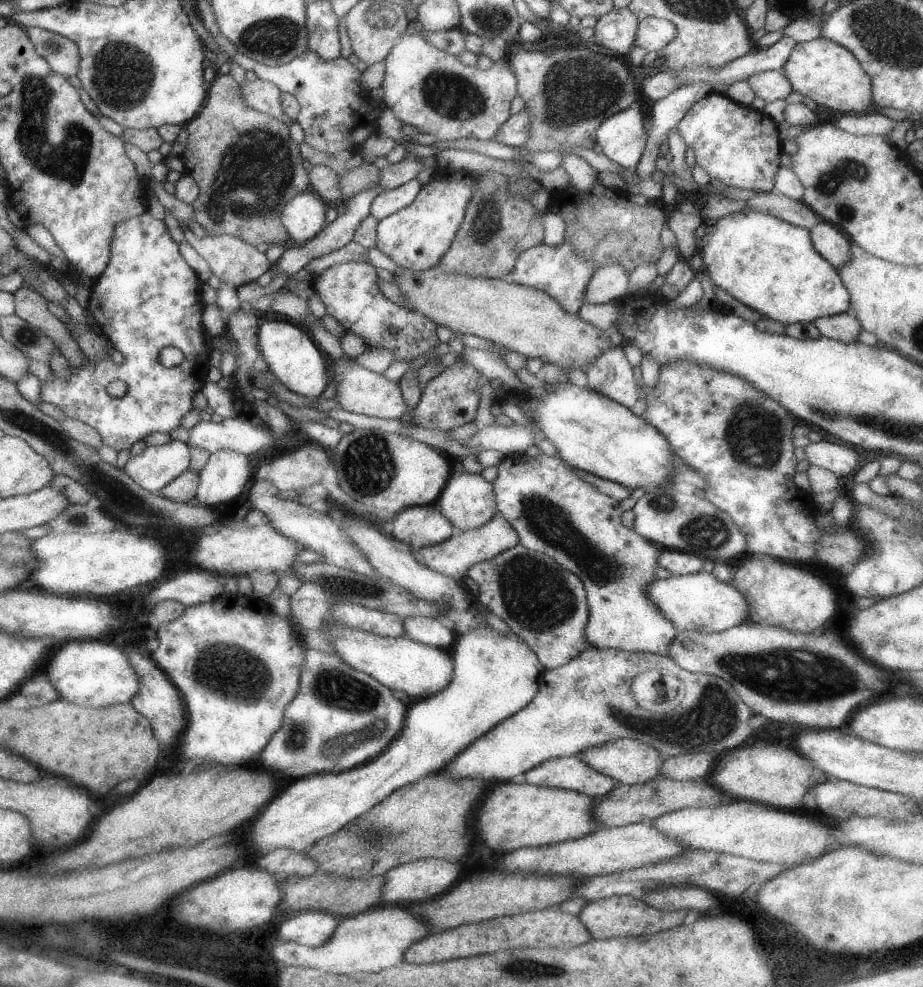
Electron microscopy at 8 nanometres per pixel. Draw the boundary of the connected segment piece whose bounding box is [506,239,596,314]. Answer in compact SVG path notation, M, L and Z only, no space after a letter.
M563 239L559 246L547 246L545 243L524 250L517 256L510 274L506 277L509 282L524 287L531 287L550 296L565 312L575 314L583 303L585 286L595 272L596 266L579 258L571 244Z

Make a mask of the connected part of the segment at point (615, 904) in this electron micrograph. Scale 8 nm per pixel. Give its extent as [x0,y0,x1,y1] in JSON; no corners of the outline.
[577,894,686,938]

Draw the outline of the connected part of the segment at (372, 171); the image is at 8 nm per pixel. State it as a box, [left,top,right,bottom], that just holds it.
[339,162,381,200]

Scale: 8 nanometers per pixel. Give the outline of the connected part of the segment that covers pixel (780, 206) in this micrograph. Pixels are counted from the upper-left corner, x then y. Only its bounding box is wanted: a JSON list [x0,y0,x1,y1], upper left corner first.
[744,191,822,230]

